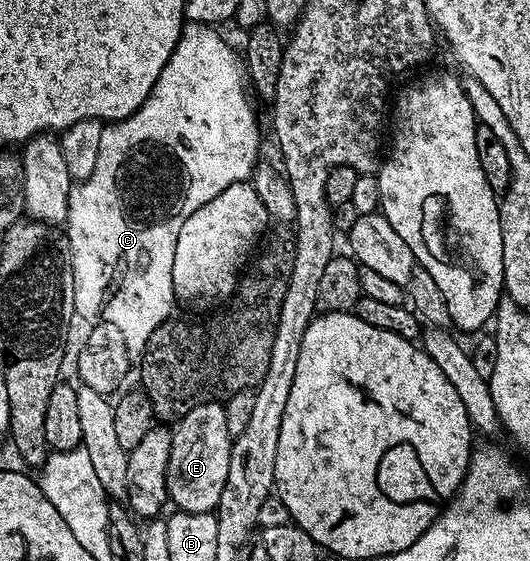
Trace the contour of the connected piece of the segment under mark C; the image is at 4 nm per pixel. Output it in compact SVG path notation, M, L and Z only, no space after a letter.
M185 20L178 43L174 47L174 57L166 59L166 67L162 67L162 75L158 75L158 83L150 91L150 95L124 121L113 121L105 124L102 131L102 143L98 147L98 164L90 174L90 179L77 181L70 191L68 200L68 219L66 230L66 249L70 254L72 263L72 274L74 275L74 313L77 318L85 317L88 323L114 323L118 331L122 331L122 339L126 339L126 347L129 354L143 354L150 335L162 324L173 316L172 305L177 304L176 296L172 290L172 268L174 267L174 247L178 243L178 231L182 231L182 223L198 211L214 195L226 191L239 181L248 181L252 176L252 169L255 167L260 153L260 125L256 122L256 115L248 103L249 90L246 88L246 75L242 70L242 61L234 50L228 46L226 38L220 34L219 28L211 25L203 25L197 21Z

